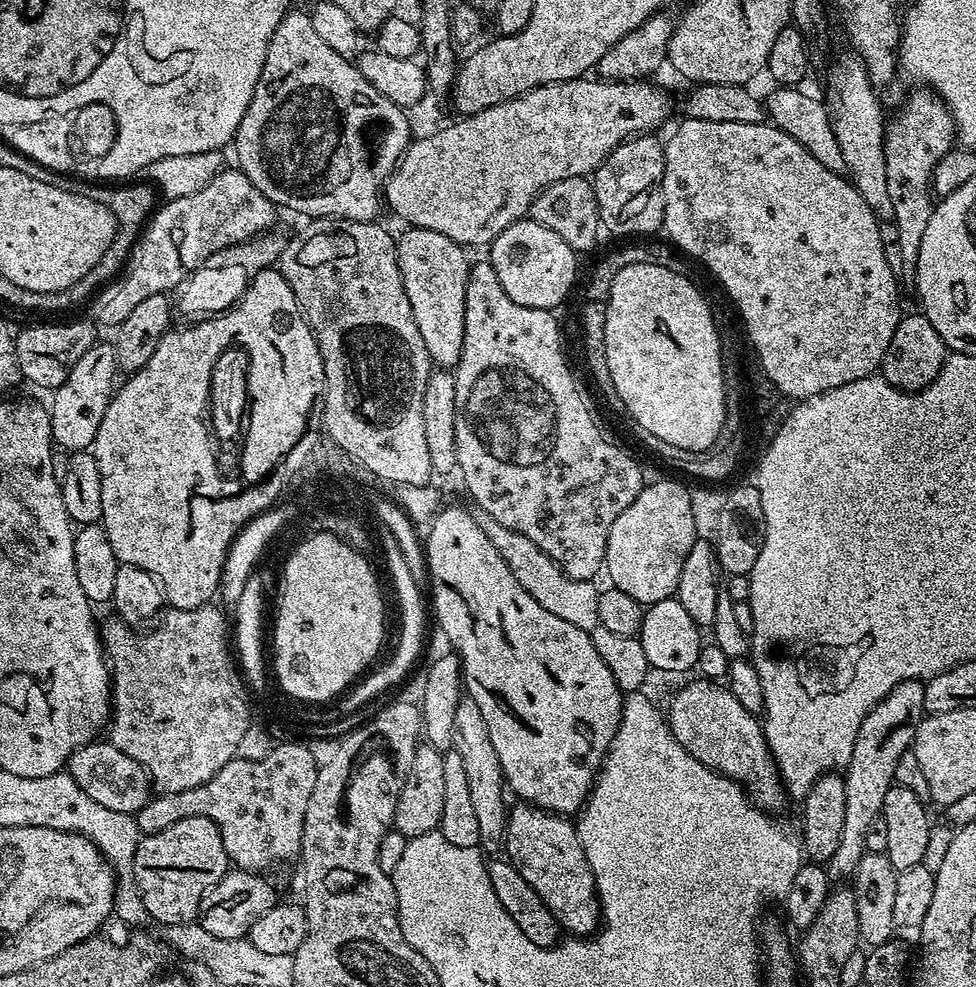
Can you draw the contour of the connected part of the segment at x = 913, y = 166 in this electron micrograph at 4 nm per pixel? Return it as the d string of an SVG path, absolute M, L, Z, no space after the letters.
M931 90L920 91L924 92L912 92L905 98L904 105L893 116L891 113L884 129L886 191L890 194L891 223L896 224L896 248L900 251L901 273L911 273L915 269L918 250L922 246L922 234L926 234L926 225L930 222L930 214L934 207L932 172L939 160L954 147L956 134L956 123L952 121L952 113L944 105L944 101Z

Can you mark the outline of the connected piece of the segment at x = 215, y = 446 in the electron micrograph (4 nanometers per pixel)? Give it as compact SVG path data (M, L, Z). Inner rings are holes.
M275 267L264 268L251 277L248 291L244 293L242 306L233 306L218 316L205 318L192 328L184 328L181 332L175 332L175 330L165 332L158 350L154 350L154 358L150 358L150 362L139 368L137 372L131 373L125 379L128 381L121 388L119 385L118 391L108 403L108 409L102 418L102 426L98 426L94 445L98 470L102 474L100 518L106 530L106 538L110 538L110 546L116 548L116 558L121 564L138 566L160 583L167 603L172 608L200 608L217 595L220 575L224 569L224 559L228 556L232 541L240 533L240 529L250 523L255 516L259 516L262 511L259 494L251 492L248 487L258 483L259 480L266 479L272 471L277 471L278 462L290 454L304 432L309 430L308 415L312 412L312 403L315 400L317 403L324 391L324 363L316 335L312 333L312 328L308 325L299 302L294 298L294 290L290 290L286 278ZM227 352L232 355L228 364L220 360L220 356L226 355ZM216 384L220 384L220 412L232 420L216 420L212 424L211 396Z

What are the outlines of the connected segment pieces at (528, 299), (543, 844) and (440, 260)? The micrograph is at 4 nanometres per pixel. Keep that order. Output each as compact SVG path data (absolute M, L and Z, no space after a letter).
M525 218L515 220L502 234L498 234L490 245L492 269L502 282L502 290L522 306L534 306L556 310L568 296L572 283L576 280L576 260L578 253L550 226L542 226L537 220Z
M516 802L509 807L508 825L504 831L507 859L534 886L534 894L546 906L569 937L587 938L602 923L600 898L596 894L596 879L590 870L586 850L582 850L576 824L567 816L548 812L535 804Z
M411 226L399 233L396 242L398 254L398 270L402 274L402 286L406 286L406 298L410 298L410 310L414 310L414 322L418 322L418 330L422 333L422 342L426 342L428 357L437 369L455 369L462 358L464 349L464 327L466 326L466 286L470 271L470 259L465 245L446 238L446 234L438 234L438 230L413 228Z

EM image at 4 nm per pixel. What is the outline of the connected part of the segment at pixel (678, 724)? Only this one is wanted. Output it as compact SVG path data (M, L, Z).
M695 678L672 696L666 707L668 729L698 762L736 781L758 808L776 810L784 804L786 789L776 760L768 748L761 721L723 683Z

